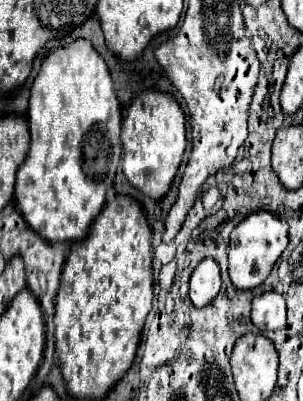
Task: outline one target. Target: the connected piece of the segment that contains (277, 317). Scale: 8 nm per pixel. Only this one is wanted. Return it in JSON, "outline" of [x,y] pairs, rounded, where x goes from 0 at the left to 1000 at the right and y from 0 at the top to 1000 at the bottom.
{"outline":[[[868,728],[835,743],[828,798],[855,823],[921,823],[941,813],[941,743],[914,728]]]}

